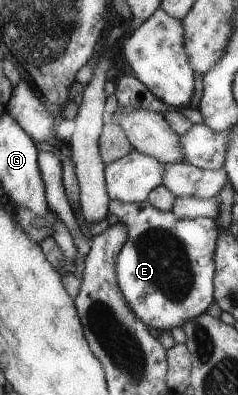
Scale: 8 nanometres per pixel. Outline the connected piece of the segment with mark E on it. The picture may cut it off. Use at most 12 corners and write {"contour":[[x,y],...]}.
{"contour":[[110,201],[128,226],[115,275],[129,309],[159,332],[216,296],[220,233]]}

